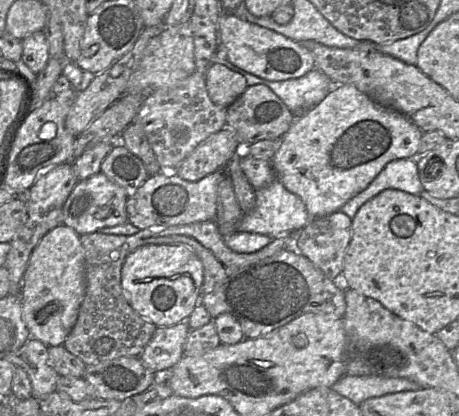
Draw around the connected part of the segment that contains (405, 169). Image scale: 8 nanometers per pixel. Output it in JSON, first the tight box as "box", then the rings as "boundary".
{"box":[339,159,424,220],"boundary":[[[397,159],[389,162],[366,189],[346,202],[339,211],[352,220],[363,204],[386,189],[420,195],[424,188],[418,176],[416,159]]]}

